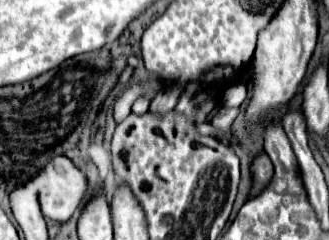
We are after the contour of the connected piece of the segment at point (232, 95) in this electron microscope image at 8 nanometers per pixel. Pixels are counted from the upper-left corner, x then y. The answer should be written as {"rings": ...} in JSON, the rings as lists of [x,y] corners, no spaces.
{"rings":[[[241,83],[231,84],[231,88],[225,89],[225,96],[221,101],[225,107],[240,107],[247,97],[247,87]]]}

